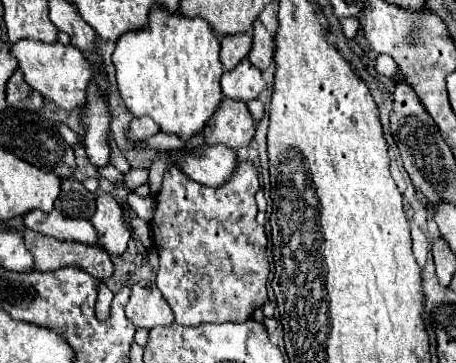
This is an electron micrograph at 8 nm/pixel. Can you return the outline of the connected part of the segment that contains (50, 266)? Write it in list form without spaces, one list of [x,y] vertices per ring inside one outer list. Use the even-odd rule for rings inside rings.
[[[32,229],[23,231],[23,239],[28,251],[34,255],[36,271],[51,272],[64,265],[78,265],[98,281],[108,279],[114,273],[110,255],[100,247],[88,247],[76,241],[58,241]]]

